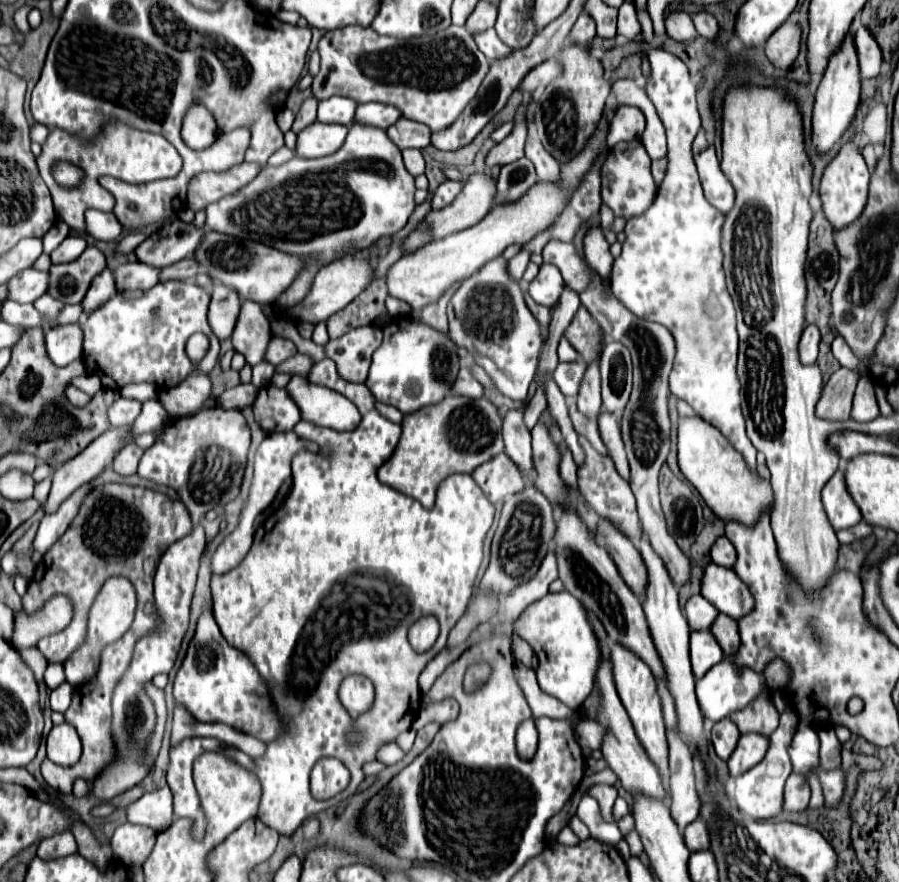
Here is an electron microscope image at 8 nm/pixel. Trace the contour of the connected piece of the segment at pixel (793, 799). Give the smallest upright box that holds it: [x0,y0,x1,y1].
[783,775,809,813]

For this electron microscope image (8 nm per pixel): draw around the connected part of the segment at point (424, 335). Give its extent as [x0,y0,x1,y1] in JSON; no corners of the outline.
[365,315,459,415]

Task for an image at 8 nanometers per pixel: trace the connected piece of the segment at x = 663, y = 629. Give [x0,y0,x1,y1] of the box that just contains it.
[637,533,707,753]

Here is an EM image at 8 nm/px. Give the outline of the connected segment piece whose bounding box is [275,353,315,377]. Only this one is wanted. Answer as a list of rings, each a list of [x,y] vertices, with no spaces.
[[[297,353],[295,357],[287,359],[283,365],[275,367],[275,371],[283,371],[283,373],[291,373],[291,375],[297,373],[297,375],[307,377],[313,365],[315,365],[315,361],[313,361],[309,355],[301,355],[301,353]]]

